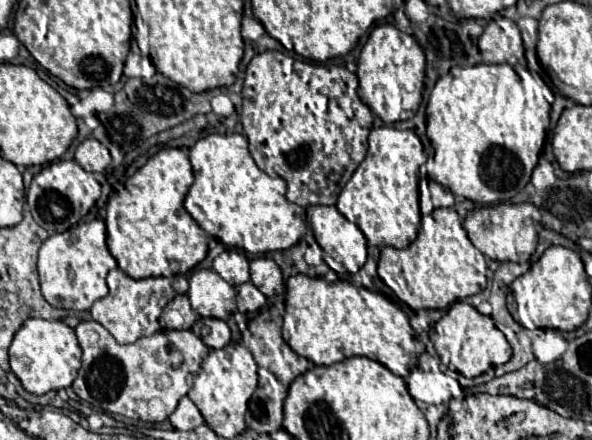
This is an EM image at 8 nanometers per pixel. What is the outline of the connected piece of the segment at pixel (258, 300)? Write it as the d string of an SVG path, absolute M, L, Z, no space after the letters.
M251 281L237 287L236 304L239 312L257 311L265 305L265 299L267 297Z

